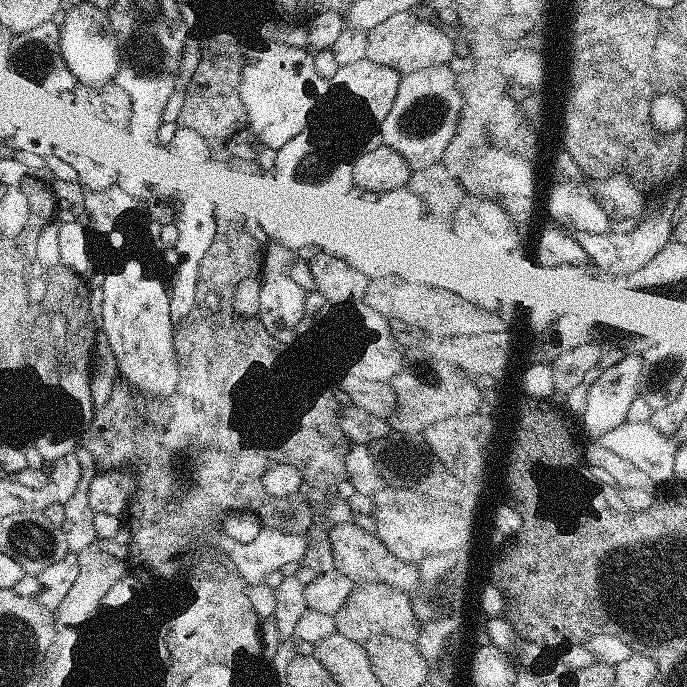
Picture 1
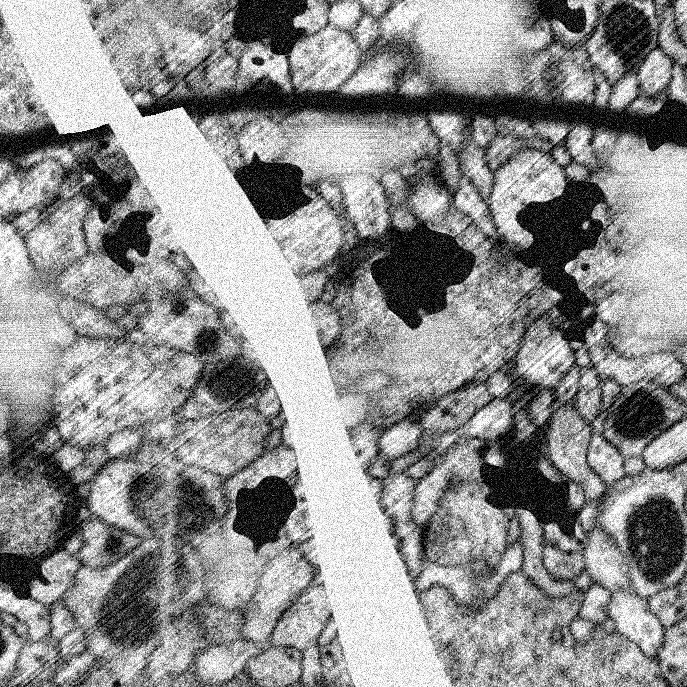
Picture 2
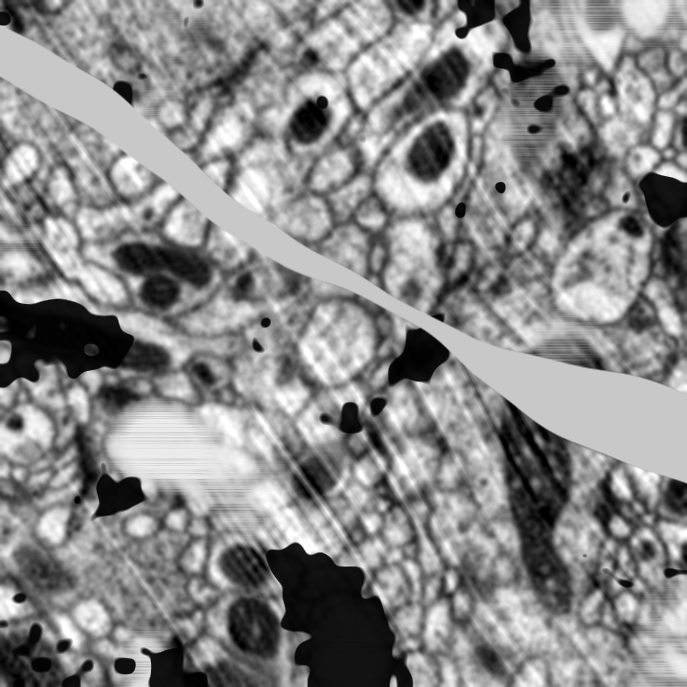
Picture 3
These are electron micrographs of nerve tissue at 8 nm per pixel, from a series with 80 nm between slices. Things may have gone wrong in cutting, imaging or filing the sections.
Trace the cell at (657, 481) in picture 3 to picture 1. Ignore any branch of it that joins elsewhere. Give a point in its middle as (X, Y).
(76, 525)

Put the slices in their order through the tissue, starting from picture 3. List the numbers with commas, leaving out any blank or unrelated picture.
3, 1, 2

